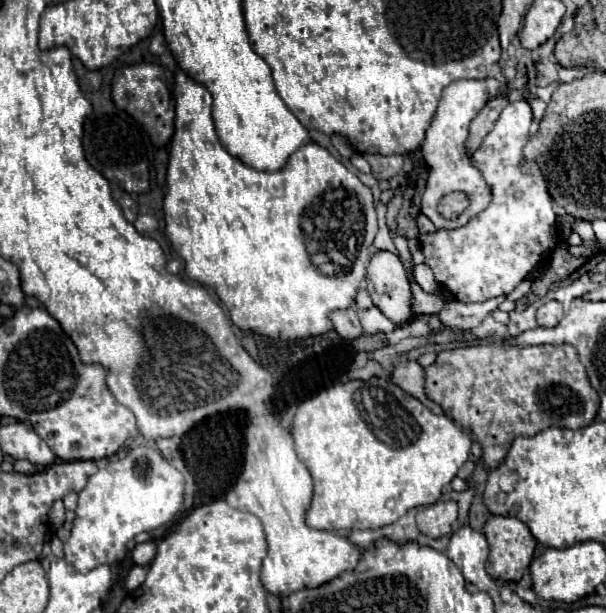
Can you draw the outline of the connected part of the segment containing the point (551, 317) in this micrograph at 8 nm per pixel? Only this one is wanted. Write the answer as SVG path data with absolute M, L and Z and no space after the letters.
M556 300L546 302L546 304L540 306L538 312L536 312L538 326L542 326L542 328L554 328L554 326L562 320L562 316L564 316L564 312L562 312L562 304L556 302Z

